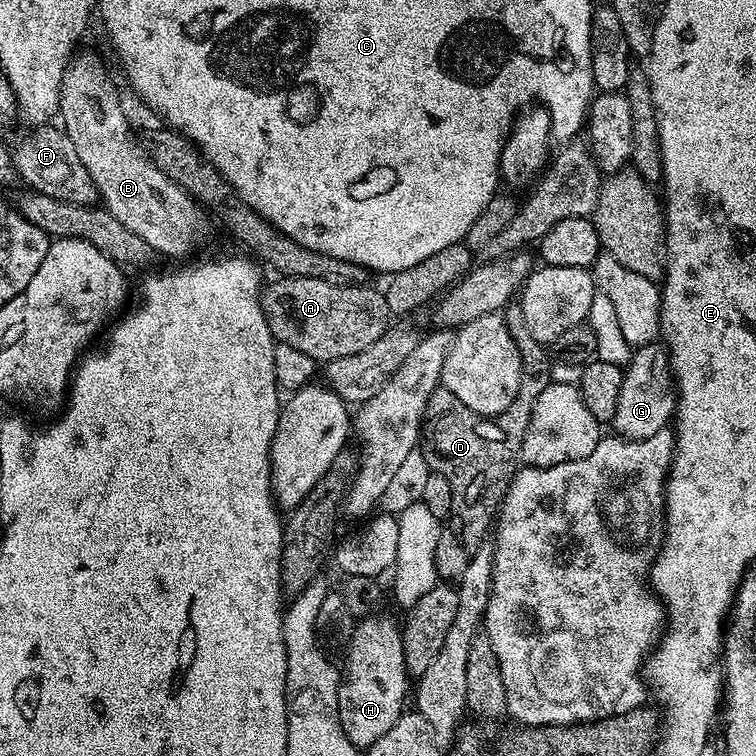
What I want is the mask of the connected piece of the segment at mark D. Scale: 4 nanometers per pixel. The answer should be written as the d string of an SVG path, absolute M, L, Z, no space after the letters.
M513 302L502 313L506 326L520 351L524 376L518 386L518 394L507 412L495 418L472 412L450 390L438 387L430 394L428 408L424 411L422 425L422 449L431 471L442 474L450 482L452 513L443 521L438 547L434 549L434 566L437 577L444 582L459 581L470 558L485 543L494 524L494 517L503 501L508 483L518 468L522 438L530 422L530 414L538 394L550 383L548 372L549 353L530 334L526 318L519 302Z

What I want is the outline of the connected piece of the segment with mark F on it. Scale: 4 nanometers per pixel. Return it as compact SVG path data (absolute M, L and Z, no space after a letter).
M37 127L17 148L11 149L12 161L20 171L20 179L31 191L41 192L50 198L58 198L68 204L91 205L98 196L95 184L63 127L52 127Z

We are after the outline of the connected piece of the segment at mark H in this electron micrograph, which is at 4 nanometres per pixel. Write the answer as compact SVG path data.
M373 614L363 617L353 627L346 645L348 653L342 664L342 679L338 694L340 725L348 740L361 750L367 750L405 711L404 699L410 696L410 677L402 654L401 625L388 616Z

